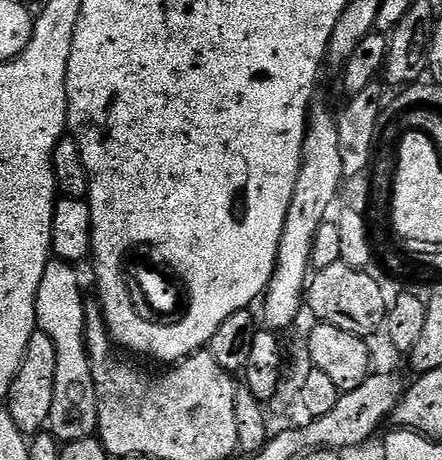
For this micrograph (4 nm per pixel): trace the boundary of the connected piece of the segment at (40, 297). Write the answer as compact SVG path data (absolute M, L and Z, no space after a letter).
M50 259L40 280L35 300L37 329L50 337L55 345L55 389L51 416L47 426L50 433L64 444L80 438L92 438L97 433L97 393L89 367L86 348L86 299L83 300L81 282L72 263Z

